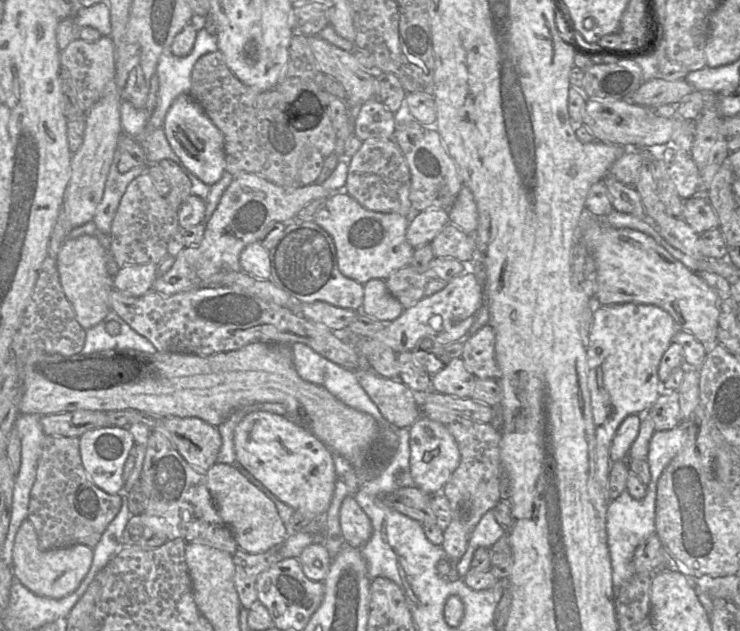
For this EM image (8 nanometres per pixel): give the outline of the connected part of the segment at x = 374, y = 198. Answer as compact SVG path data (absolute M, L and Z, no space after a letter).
M393 139L363 141L359 150L348 158L348 175L344 190L364 208L382 213L413 214L409 199L411 176L408 164Z

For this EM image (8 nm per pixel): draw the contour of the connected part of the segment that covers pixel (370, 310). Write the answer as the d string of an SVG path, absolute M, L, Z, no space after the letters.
M371 279L363 284L364 299L361 311L381 322L392 322L404 311L401 303L389 292L385 280Z

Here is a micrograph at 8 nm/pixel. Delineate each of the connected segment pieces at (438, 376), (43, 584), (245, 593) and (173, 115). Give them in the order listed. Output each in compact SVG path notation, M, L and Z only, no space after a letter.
M462 358L451 359L449 364L431 377L436 392L459 398L471 397L476 377L470 373Z
M24 520L15 537L12 571L15 578L37 595L63 598L73 593L87 575L93 561L93 549L84 544L43 550L33 524Z
M275 546L266 552L257 554L251 554L242 549L238 549L235 554L232 555L234 563L234 584L241 606L245 609L249 610L253 603L258 601L256 590L256 581L258 576L273 564L282 560L281 554L278 552L280 547L281 546Z
M183 93L173 101L162 128L172 150L194 176L209 186L220 180L226 164L224 136L189 93Z

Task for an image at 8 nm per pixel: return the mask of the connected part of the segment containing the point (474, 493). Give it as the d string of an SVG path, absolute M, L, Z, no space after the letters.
M423 403L420 412L423 416L442 423L455 438L460 451L459 466L442 489L452 511L451 522L443 531L442 548L448 560L456 563L465 554L472 532L482 516L493 510L504 495L500 460L501 432L490 423L469 420L434 403Z

